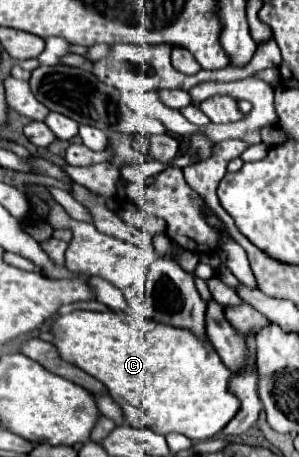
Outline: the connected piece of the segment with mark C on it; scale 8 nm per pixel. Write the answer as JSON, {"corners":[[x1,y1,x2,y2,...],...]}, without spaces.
{"corners":[[75,310,71,314,57,316,51,332,53,346,59,356,97,378,107,388,109,396,119,404,125,424,129,426,145,426,161,436,177,432,191,440,209,440,217,436,235,416,235,410,239,410,239,400,227,390,231,370,221,362,219,354,207,340,197,338,189,330,179,330,155,320,119,312]]}

